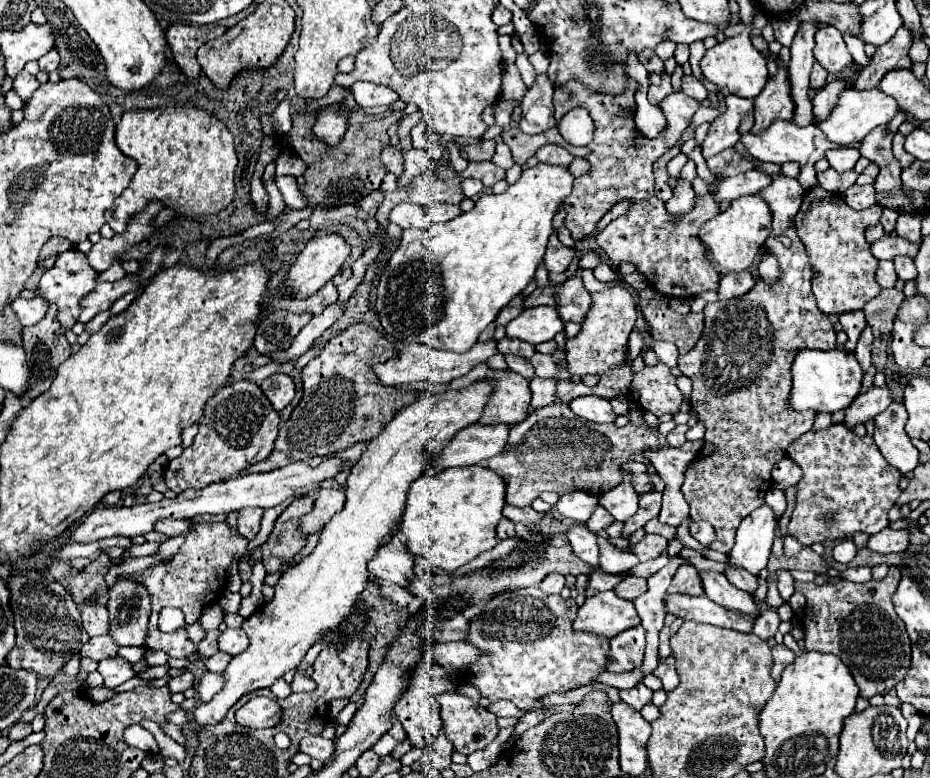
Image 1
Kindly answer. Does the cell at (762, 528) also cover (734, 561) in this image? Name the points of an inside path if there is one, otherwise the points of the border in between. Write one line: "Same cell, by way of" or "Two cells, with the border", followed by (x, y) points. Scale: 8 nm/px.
Same cell, by way of (758, 533)

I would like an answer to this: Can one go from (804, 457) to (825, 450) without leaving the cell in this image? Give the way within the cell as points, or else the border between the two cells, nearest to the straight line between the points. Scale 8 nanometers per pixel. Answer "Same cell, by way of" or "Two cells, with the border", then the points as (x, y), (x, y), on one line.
Same cell, by way of (814, 453)

